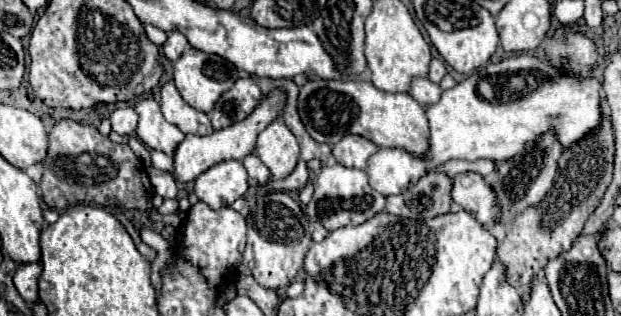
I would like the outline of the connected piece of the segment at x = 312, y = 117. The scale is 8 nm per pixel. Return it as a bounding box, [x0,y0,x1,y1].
[299,79,429,157]

